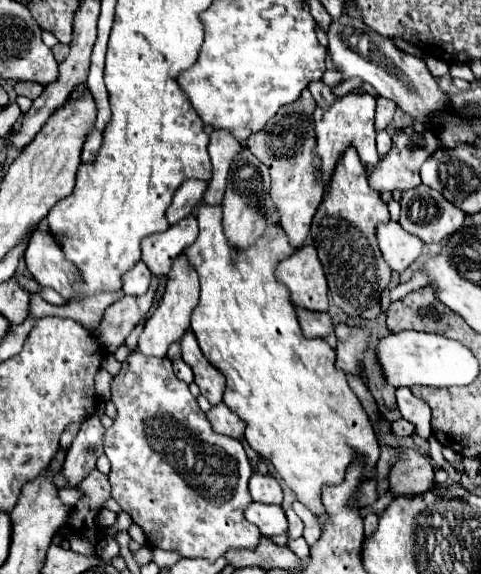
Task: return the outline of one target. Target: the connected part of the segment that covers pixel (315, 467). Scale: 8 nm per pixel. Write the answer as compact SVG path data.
M199 201L193 207L193 215L199 223L199 237L193 245L189 245L189 249L185 249L185 257L199 275L201 295L191 317L191 329L207 361L227 377L223 403L241 421L245 421L245 441L263 459L275 465L283 481L295 491L301 503L305 503L315 515L323 515L325 509L321 503L321 487L341 483L347 465L355 457L363 455L367 465L365 477L369 479L373 475L373 467L379 459L375 431L345 375L335 371L335 351L325 339L303 337L295 317L295 307L289 301L289 291L275 279L275 267L279 261L293 253L293 249L289 249L285 231L269 225L257 243L245 249L233 249L223 233L221 205Z

